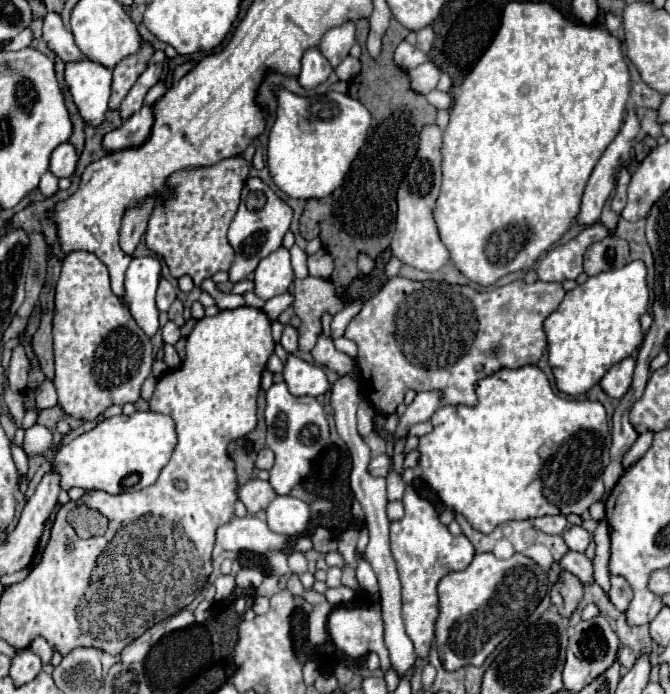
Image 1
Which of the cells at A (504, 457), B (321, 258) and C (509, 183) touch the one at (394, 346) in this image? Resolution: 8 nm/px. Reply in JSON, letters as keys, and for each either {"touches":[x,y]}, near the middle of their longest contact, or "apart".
{"A":{"touches":[481,379]},"B":"apart","C":{"touches":[489,287]}}

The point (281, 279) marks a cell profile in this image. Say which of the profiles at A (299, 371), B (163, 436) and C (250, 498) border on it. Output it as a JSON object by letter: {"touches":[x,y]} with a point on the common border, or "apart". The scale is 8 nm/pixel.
{"A":"apart","B":"apart","C":"apart"}

